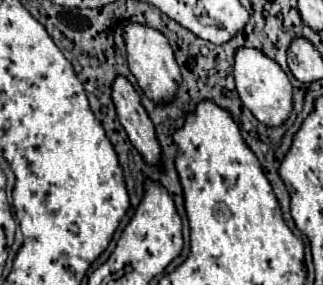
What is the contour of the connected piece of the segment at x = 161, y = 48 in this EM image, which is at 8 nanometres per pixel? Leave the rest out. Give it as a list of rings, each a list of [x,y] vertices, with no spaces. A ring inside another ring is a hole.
[[[128,24],[128,26],[124,26],[124,42],[126,42],[130,72],[136,76],[138,86],[144,90],[144,94],[150,96],[154,102],[172,100],[182,76],[180,76],[180,68],[174,60],[174,50],[168,44],[166,36],[160,30],[154,30],[144,24]]]

